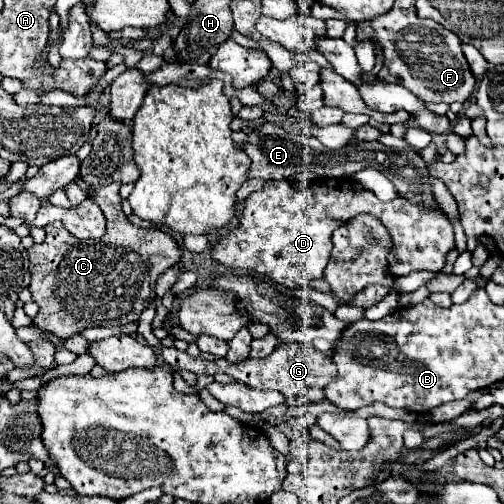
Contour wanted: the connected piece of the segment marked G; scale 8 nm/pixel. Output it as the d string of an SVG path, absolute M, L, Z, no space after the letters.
M266 334L264 338L256 338L254 340L254 352L250 354L250 358L244 362L238 362L238 364L232 364L224 358L220 358L220 360L194 358L188 352L180 352L176 348L162 348L162 356L164 356L166 364L172 366L172 370L188 370L194 374L218 374L218 372L222 372L222 374L232 376L236 382L246 384L254 390L278 390L286 396L288 406L306 406L310 402L326 400L324 388L336 378L336 364L332 362L332 358L328 358L326 354L316 350L314 344L300 344L300 342L292 342L292 344L282 342L280 344L276 334Z

